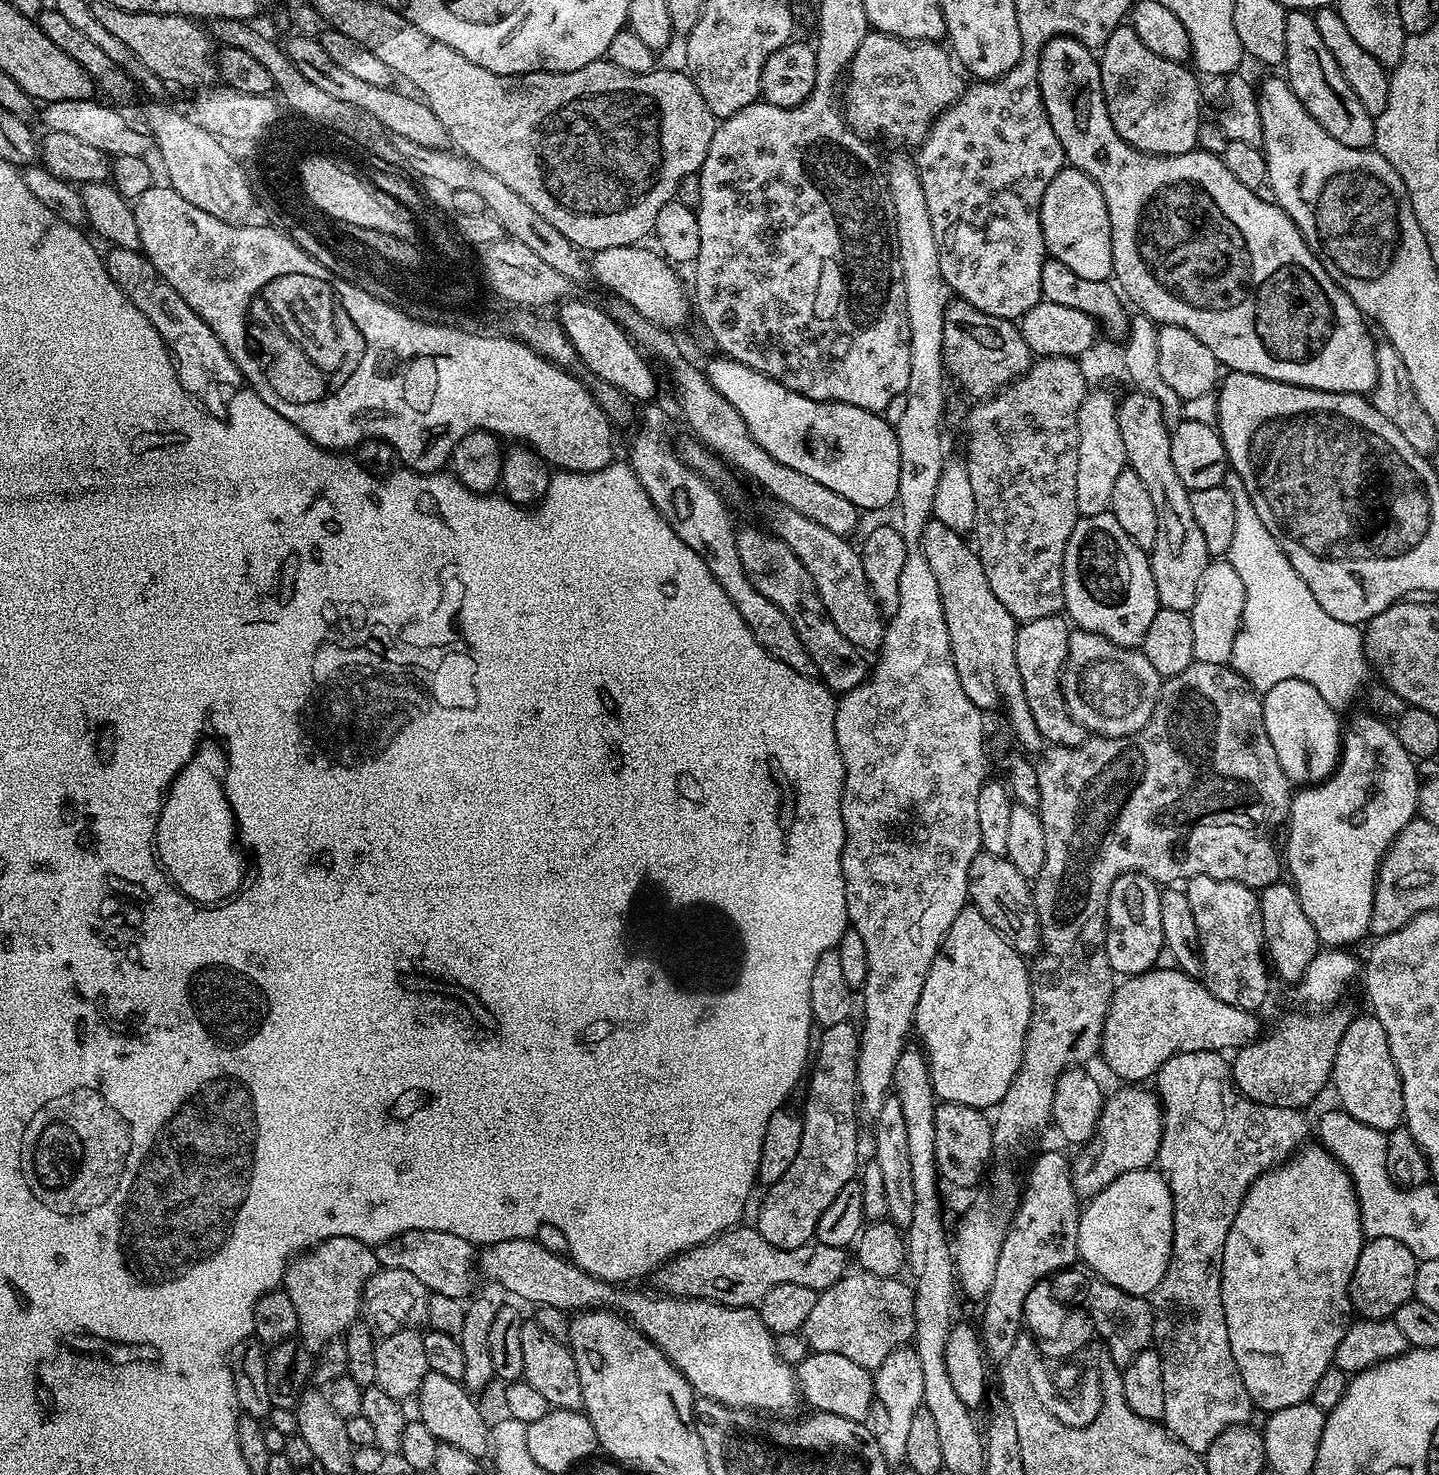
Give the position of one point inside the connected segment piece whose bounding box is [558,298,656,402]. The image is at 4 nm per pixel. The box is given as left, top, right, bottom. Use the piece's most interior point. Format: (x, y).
(602, 346)

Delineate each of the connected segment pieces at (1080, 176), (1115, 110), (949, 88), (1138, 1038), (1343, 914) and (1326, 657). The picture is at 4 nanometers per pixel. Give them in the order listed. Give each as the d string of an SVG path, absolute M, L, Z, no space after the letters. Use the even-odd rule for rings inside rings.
M1071 166L1061 168L1054 182L1046 186L1046 194L1042 194L1040 221L1044 246L1051 259L1070 266L1074 274L1090 278L1090 282L1102 282L1112 276L1110 214L1094 178Z
M1130 26L1118 27L1106 38L1098 59L1110 122L1126 143L1155 156L1186 154L1197 147L1202 88L1191 67L1158 58Z
M869 30L850 62L842 88L842 111L848 127L865 138L881 136L908 148L919 146L932 123L966 87L965 77L958 71L949 49L940 47L944 46L934 40L903 40Z
M1153 966L1115 985L1100 1039L1104 1064L1124 1082L1148 1082L1177 1052L1219 1052L1245 1048L1261 1035L1259 1015L1222 1002L1197 977L1175 966Z
M1379 715L1372 716L1356 716L1352 721L1347 721L1346 727L1342 732L1342 747L1340 750L1340 760L1336 764L1336 769L1332 775L1321 780L1320 783L1311 786L1304 786L1293 795L1292 806L1286 821L1286 829L1288 828L1288 860L1286 856L1286 872L1290 877L1290 883L1296 889L1298 898L1302 902L1302 910L1306 913L1306 918L1310 918L1310 926L1314 926L1314 930L1318 934L1321 945L1329 948L1344 948L1352 946L1355 940L1360 940L1365 935L1369 935L1372 927L1372 907L1374 906L1374 898L1376 897L1376 879L1378 878L1378 870L1380 864L1384 860L1384 855L1388 852L1388 847L1395 842L1398 834L1412 820L1417 819L1418 813L1418 790L1422 783L1421 777L1418 775L1417 761L1406 750L1406 746L1402 746L1402 742L1398 742L1396 737L1396 729L1387 719L1381 718Z
M1229 475L1226 487L1230 498L1234 498L1234 538L1226 559L1238 570L1244 587L1244 609L1230 667L1261 694L1268 692L1270 686L1278 686L1278 682L1286 682L1286 678L1310 682L1332 708L1343 710L1359 694L1368 672L1370 676L1361 629L1330 618L1318 606L1310 586L1302 582L1274 534L1266 530L1266 522L1254 510L1242 478Z

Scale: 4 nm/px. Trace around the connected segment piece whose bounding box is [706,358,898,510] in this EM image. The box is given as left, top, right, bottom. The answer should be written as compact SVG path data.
M719 359L706 364L708 381L718 394L722 394L724 400L732 403L738 414L742 414L742 422L748 424L754 442L758 442L758 446L762 446L762 450L766 450L770 458L778 458L782 466L790 466L790 470L798 470L798 474L806 474L806 478L822 482L822 486L834 490L834 494L850 498L850 502L858 510L884 508L887 504L896 504L898 438L895 427L889 424L883 415L867 412L849 404L833 404L831 400L811 400L742 362Z

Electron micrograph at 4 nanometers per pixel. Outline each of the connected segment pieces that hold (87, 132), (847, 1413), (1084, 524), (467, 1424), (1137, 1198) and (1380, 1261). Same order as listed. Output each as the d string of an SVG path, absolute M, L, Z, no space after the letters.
M96 98L87 100L54 100L43 105L44 113L40 120L45 129L58 134L70 134L73 138L79 138L87 142L89 146L95 146L98 150L108 153L109 157L118 156L143 156L149 155L154 148L151 132L139 119L131 120L119 112L119 107L111 103L99 104Z
M809 1351L808 1357L795 1365L796 1387L799 1395L809 1405L809 1409L818 1412L838 1414L842 1418L859 1420L869 1419L872 1411L872 1378L873 1373L867 1368L850 1362L843 1354L826 1354Z
M1111 511L1080 516L1064 551L1064 612L1067 619L1079 631L1096 632L1123 648L1140 648L1159 608L1149 553L1118 526Z
M429 1372L422 1382L420 1391L414 1397L414 1403L420 1407L418 1418L430 1429L430 1434L441 1444L458 1446L466 1454L484 1458L490 1452L490 1424L480 1413L473 1393L469 1392L459 1380L446 1378L446 1374Z
M1152 1166L1130 1170L1114 1178L1110 1186L1103 1188L1083 1205L1080 1213L1076 1247L1079 1259L1085 1260L1099 1279L1110 1282L1110 1286L1118 1286L1118 1290L1126 1290L1126 1294L1151 1297L1158 1282L1162 1282L1162 1274L1166 1274L1173 1242L1174 1202L1170 1186L1164 1179L1164 1173Z
M1371 1238L1362 1246L1362 1254L1358 1254L1358 1266L1354 1266L1354 1278L1350 1278L1348 1297L1352 1300L1352 1311L1357 1317L1366 1320L1387 1320L1398 1310L1398 1306L1416 1295L1414 1278L1416 1277L1417 1258L1410 1254L1402 1242L1394 1242L1394 1238Z

